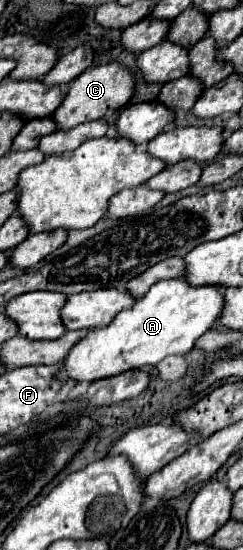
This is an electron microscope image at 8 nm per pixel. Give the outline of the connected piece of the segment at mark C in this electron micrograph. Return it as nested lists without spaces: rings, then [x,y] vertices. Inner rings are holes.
[[[104,64],[96,68],[84,70],[78,78],[70,82],[70,90],[66,92],[62,104],[50,116],[56,124],[56,130],[70,130],[82,122],[100,120],[106,112],[118,110],[130,102],[134,94],[134,78],[132,72],[120,64]]]

